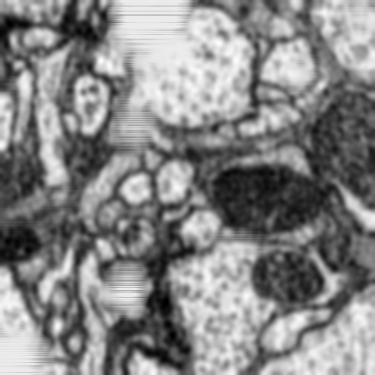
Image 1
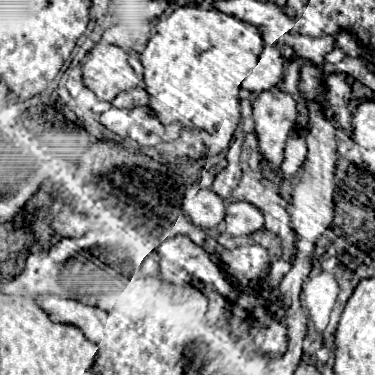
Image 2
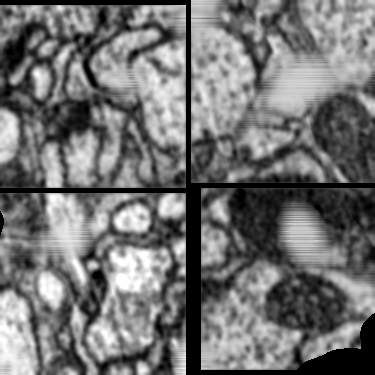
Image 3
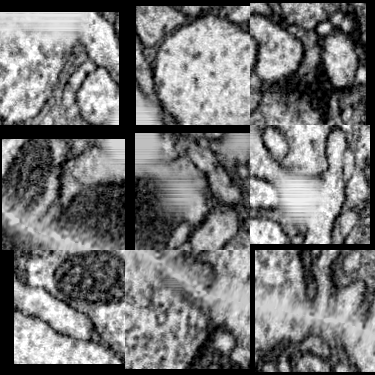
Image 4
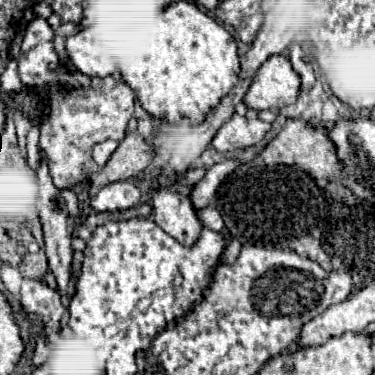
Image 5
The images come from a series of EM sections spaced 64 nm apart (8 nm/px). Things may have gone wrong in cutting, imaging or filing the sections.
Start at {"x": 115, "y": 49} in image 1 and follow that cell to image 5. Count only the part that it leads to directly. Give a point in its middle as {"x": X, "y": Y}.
{"x": 90, "y": 50}

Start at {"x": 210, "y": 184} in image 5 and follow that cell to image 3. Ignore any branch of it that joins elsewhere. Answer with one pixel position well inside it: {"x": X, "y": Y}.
{"x": 219, "y": 210}

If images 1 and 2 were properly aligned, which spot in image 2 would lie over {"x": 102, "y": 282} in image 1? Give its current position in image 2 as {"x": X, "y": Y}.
{"x": 274, "y": 314}

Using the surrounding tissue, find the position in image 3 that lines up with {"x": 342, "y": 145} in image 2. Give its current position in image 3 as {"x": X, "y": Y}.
{"x": 36, "y": 144}

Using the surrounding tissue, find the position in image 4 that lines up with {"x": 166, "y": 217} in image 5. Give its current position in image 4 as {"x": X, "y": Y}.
{"x": 228, "y": 228}

